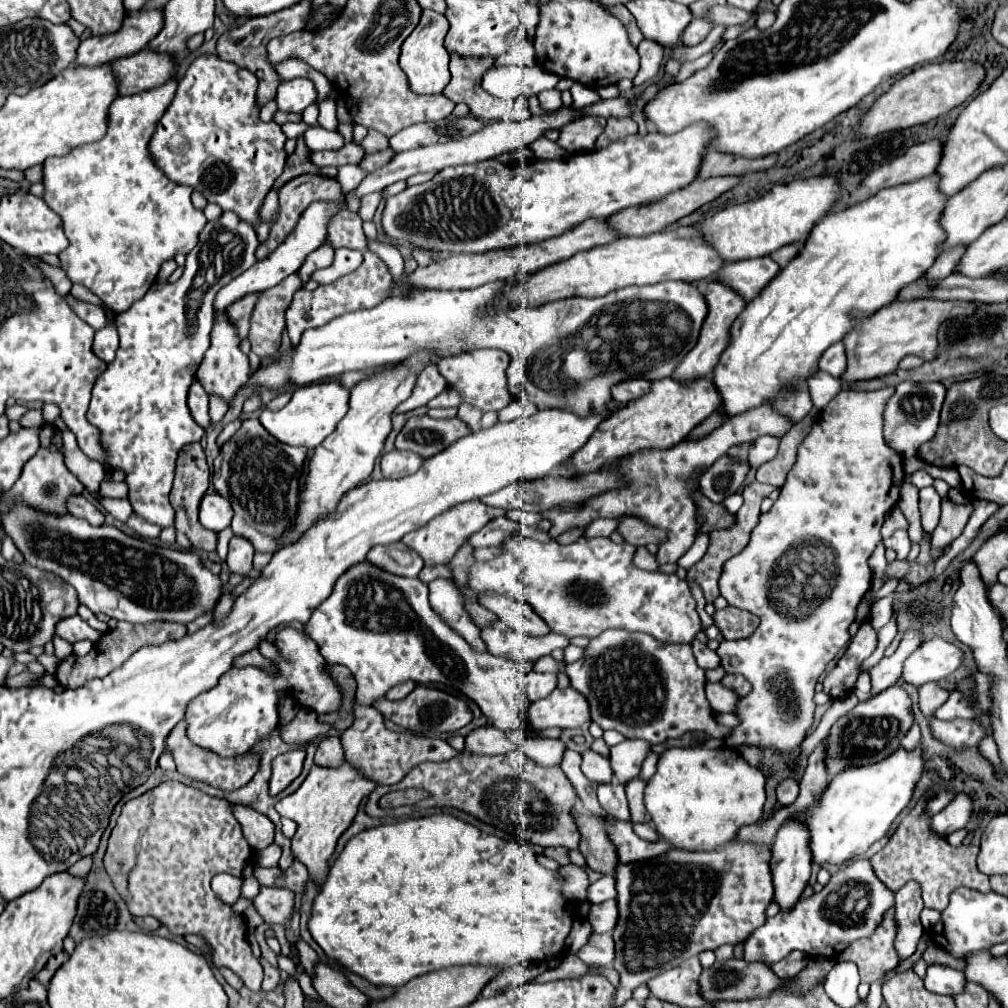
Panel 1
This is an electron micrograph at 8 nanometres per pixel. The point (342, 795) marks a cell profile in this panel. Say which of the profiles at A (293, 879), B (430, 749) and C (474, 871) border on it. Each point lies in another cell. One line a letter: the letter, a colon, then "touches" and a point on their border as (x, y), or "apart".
A: touches (305, 865)
B: touches (361, 772)
C: touches (326, 876)

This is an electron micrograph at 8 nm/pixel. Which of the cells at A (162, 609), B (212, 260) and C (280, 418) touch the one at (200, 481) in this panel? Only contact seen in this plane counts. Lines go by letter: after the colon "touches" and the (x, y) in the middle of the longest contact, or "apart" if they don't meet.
A: touches (187, 550)
B: touches (173, 479)
C: apart

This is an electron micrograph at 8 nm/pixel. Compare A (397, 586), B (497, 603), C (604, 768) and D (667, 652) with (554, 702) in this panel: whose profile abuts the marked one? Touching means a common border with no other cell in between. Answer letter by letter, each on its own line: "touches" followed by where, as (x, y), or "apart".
A: touches (525, 720)
B: apart
C: apart
D: touches (584, 698)

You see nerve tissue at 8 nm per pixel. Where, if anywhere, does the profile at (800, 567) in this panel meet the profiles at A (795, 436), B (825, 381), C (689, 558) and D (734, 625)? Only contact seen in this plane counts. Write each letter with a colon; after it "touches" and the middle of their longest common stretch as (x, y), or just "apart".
A: touches (797, 448)
B: touches (832, 398)
C: apart
D: touches (748, 612)

